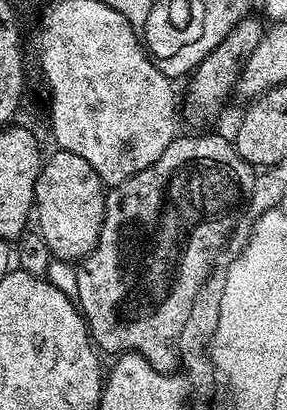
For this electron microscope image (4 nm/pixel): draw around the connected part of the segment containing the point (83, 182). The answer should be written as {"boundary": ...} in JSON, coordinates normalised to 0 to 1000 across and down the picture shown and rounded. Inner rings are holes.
{"boundary":[[[199,361],[192,371],[171,383],[164,376],[125,439],[118,539],[139,546],[139,580],[199,639],[275,641],[341,593],[362,532],[369,454],[348,439],[341,417],[328,417],[286,378],[258,378],[216,361]]]}

